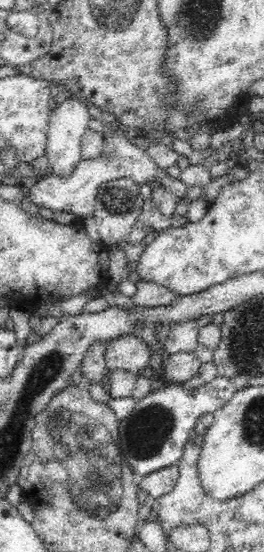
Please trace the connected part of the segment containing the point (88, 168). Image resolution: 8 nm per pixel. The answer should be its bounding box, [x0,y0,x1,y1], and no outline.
[25,123,189,221]

